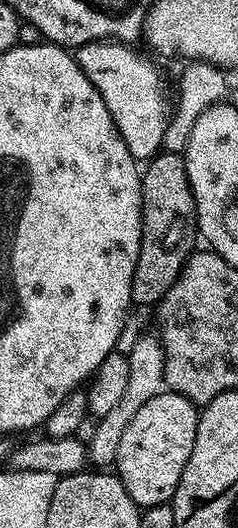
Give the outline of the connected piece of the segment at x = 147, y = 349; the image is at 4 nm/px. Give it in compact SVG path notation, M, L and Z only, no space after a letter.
M154 333L143 334L135 343L132 344L131 350L126 351L129 362L129 380L126 382L125 392L122 393L121 400L105 415L101 415L95 422L95 431L92 432L91 438L86 439L87 457L92 463L96 462L96 467L107 468L114 463L117 456L117 448L121 444L121 435L125 432L125 427L133 416L137 416L139 409L153 396L164 393L165 383L165 360L163 355L163 343L159 341Z

